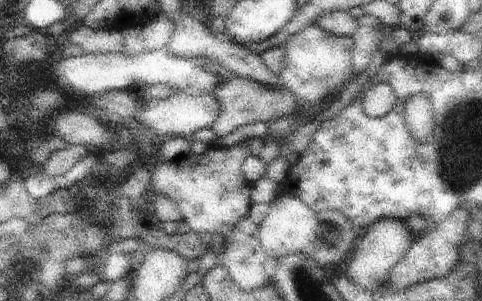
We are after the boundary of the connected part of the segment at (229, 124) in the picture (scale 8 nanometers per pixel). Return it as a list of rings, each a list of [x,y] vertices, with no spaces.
[[[238,76],[226,78],[210,94],[220,104],[218,118],[212,124],[212,130],[214,130],[216,136],[226,136],[226,134],[234,132],[236,128],[240,128],[244,124],[254,124],[254,122],[264,122],[266,124],[268,120],[278,120],[282,116],[294,118],[298,114],[296,112],[298,104],[294,102],[294,96],[288,90],[284,90],[284,86],[280,86],[280,88],[264,86],[264,84],[254,82],[250,78],[238,78]]]

